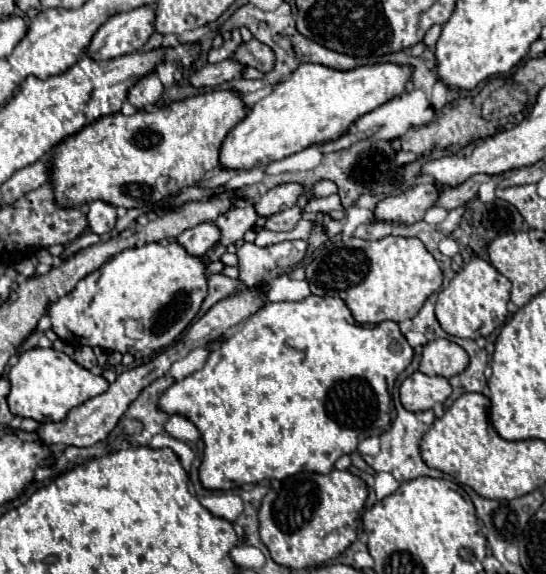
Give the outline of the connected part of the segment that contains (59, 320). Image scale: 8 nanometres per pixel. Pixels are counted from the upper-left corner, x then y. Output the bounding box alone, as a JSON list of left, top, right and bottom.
[47,241,207,357]

